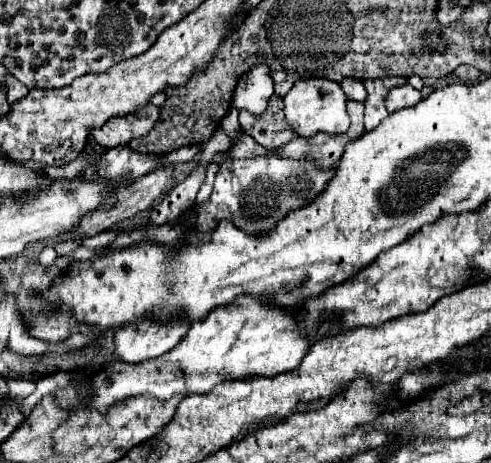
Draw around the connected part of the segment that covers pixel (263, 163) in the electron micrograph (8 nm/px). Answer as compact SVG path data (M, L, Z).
M278 155L252 157L252 159L226 159L214 181L210 201L194 205L196 231L212 231L218 221L242 221L242 231L260 235L276 225L288 211L298 209L318 195L330 181L332 171L318 171L310 159L284 159Z

